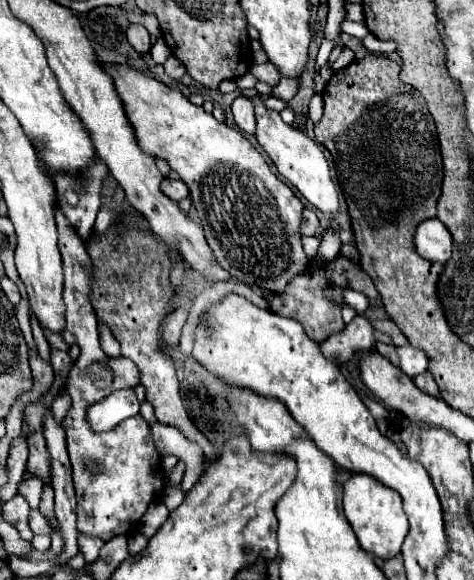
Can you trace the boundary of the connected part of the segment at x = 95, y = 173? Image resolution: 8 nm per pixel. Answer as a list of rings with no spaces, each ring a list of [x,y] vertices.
[[[101,159],[89,169],[89,183],[87,187],[81,187],[81,183],[73,183],[69,175],[57,175],[55,187],[57,187],[57,201],[59,209],[71,223],[71,227],[77,231],[83,243],[89,241],[95,217],[101,209],[101,179],[107,175],[107,167]]]

